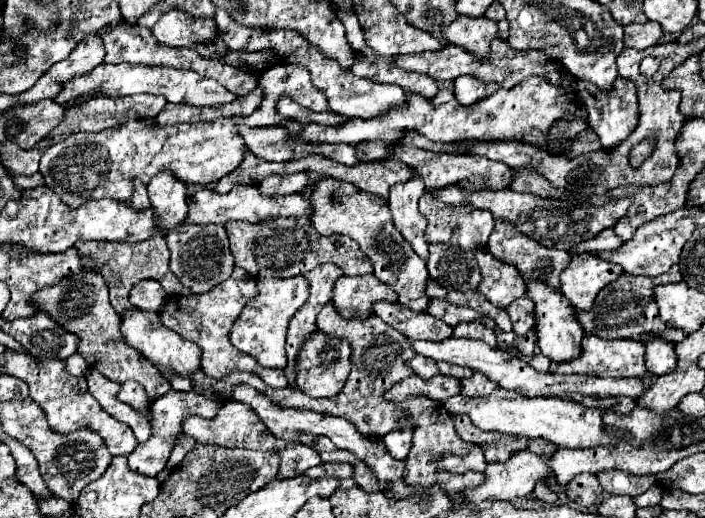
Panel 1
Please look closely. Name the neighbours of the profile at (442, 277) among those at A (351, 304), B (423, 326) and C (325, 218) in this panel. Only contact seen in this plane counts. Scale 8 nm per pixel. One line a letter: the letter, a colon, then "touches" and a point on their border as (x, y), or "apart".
A: apart
B: apart
C: touches (427, 268)

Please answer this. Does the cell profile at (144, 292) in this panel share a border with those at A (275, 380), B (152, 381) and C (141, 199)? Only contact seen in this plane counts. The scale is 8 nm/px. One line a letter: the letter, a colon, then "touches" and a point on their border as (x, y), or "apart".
A: touches (163, 304)
B: apart
C: apart

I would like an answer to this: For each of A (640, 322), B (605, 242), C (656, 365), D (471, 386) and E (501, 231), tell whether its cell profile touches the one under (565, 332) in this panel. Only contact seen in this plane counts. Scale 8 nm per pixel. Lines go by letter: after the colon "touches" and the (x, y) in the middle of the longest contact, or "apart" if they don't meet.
A: touches (579, 322)
B: apart
C: apart
D: apart
E: touches (543, 281)

